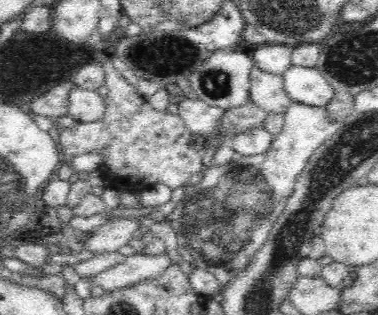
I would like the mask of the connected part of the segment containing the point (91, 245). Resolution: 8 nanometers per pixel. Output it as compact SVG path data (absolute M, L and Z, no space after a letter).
M117 217L107 222L104 221L101 227L88 237L83 249L94 255L99 255L117 251L123 245L129 244L140 227L139 221L137 223L135 218Z

